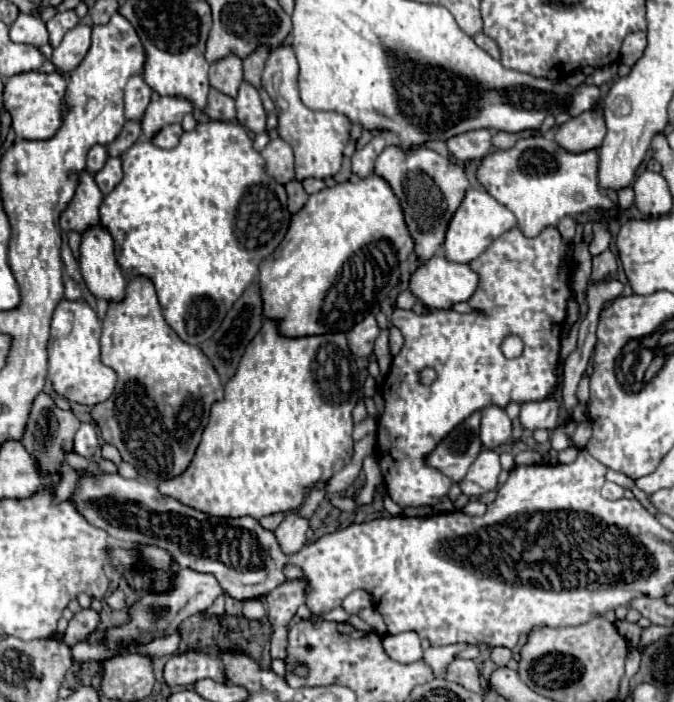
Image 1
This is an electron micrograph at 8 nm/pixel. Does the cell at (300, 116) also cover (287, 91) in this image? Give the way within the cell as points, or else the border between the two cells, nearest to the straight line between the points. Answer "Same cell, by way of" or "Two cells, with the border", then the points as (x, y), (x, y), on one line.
Same cell, by way of (293, 104)

